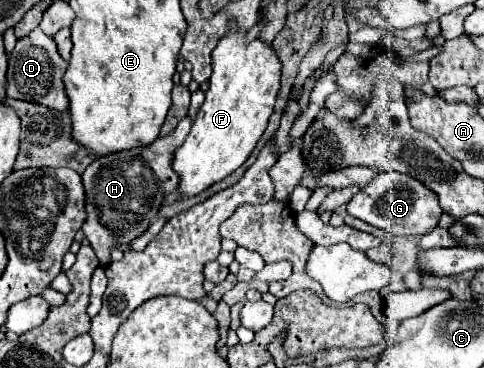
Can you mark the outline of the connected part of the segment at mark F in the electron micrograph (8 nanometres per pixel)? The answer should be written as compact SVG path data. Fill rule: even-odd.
M230 28L212 52L214 72L206 100L184 144L174 154L174 170L180 174L180 194L194 196L214 182L226 178L240 168L252 154L256 142L266 130L268 118L274 112L276 94L280 90L282 62L272 44L262 38L246 42L246 32Z

